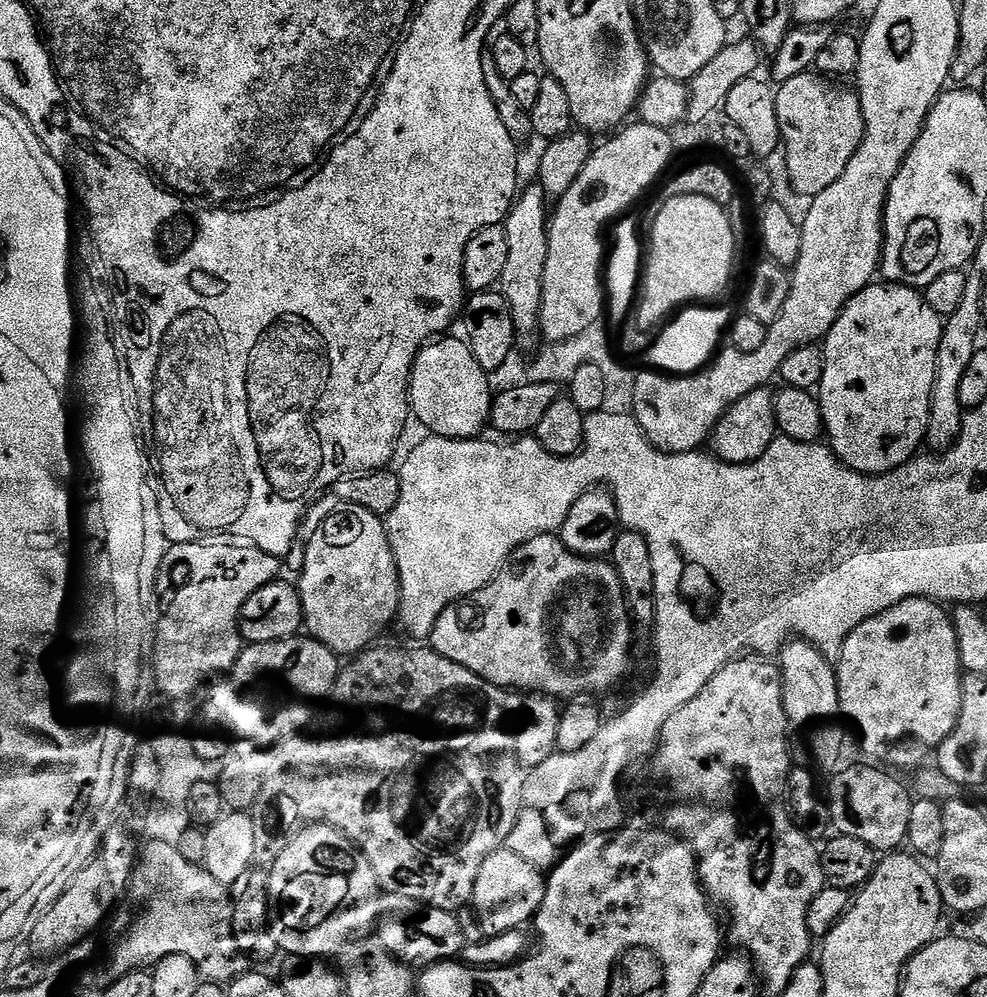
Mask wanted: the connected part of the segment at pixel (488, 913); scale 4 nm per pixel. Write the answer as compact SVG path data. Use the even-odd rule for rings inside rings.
M506 846L499 848L494 854L490 854L490 858L486 858L482 870L478 873L478 882L474 882L474 894L471 902L471 907L475 908L478 914L485 937L506 934L506 930L524 928L527 925L527 920L529 923L542 906L545 883L546 876L541 869L526 862L526 858L518 858L518 854L514 854Z

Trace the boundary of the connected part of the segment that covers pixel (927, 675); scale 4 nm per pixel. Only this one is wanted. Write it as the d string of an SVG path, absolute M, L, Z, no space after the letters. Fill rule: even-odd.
M910 598L909 600L898 602L898 606L890 606L890 610L886 610L877 616L872 616L866 622L862 622L862 626L858 626L850 634L850 638L846 638L846 642L842 646L838 657L838 663L835 665L835 670L836 681L840 687L840 710L843 719L851 727L852 724L856 727L856 732L860 735L860 744L864 747L865 754L873 756L873 758L868 758L887 766L889 769L919 769L925 763L924 755L927 752L928 755L935 753L936 749L939 748L943 740L954 730L954 726L958 722L958 714L962 710L962 690L964 689L966 673L960 663L960 639L956 636L954 622L952 621L949 609L937 601L927 600L926 598Z

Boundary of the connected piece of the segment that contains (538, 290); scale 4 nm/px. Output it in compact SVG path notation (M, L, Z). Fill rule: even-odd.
M532 182L528 189L517 195L515 204L508 212L503 226L506 230L506 267L498 291L512 308L514 330L519 351L532 354L541 347L542 333L542 278L546 278L546 254L548 253L548 225L550 223L550 197L539 183ZM549 204L549 208L548 208Z

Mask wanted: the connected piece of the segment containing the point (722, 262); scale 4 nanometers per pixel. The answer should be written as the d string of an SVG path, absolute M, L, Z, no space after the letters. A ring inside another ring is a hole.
M683 196L661 203L656 221L651 221L652 249L646 252L646 267L642 272L642 287L638 292L635 316L652 324L664 308L672 308L676 300L687 296L708 296L720 284L730 284L732 263L736 260L736 232L727 216L725 205L710 202L710 198Z

